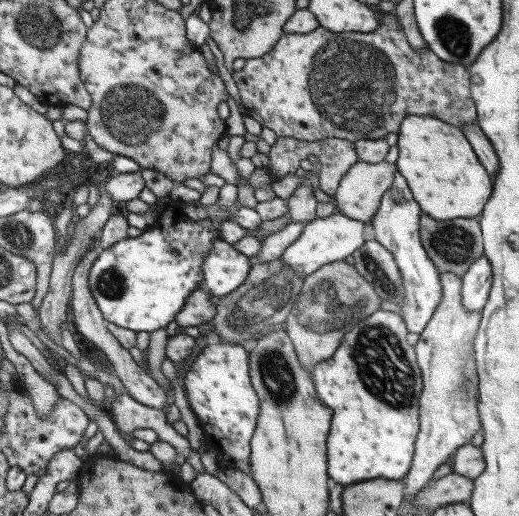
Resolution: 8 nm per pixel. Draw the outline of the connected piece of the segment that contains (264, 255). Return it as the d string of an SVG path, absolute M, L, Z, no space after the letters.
M289 223L281 231L273 233L266 237L262 244L259 253L255 256L249 257L249 263L253 264L265 264L265 262L271 262L280 258L282 253L289 245L299 238L303 228L307 223Z

